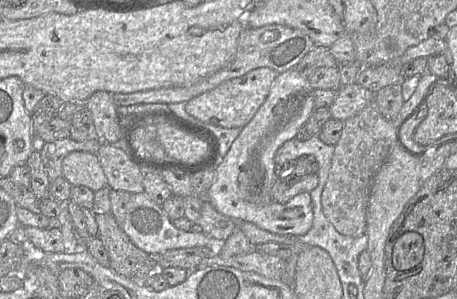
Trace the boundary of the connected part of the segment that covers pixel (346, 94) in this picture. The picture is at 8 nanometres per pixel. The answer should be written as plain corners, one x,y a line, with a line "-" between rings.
357,83
342,85
337,98
329,107
332,118
345,121
373,103
375,93

